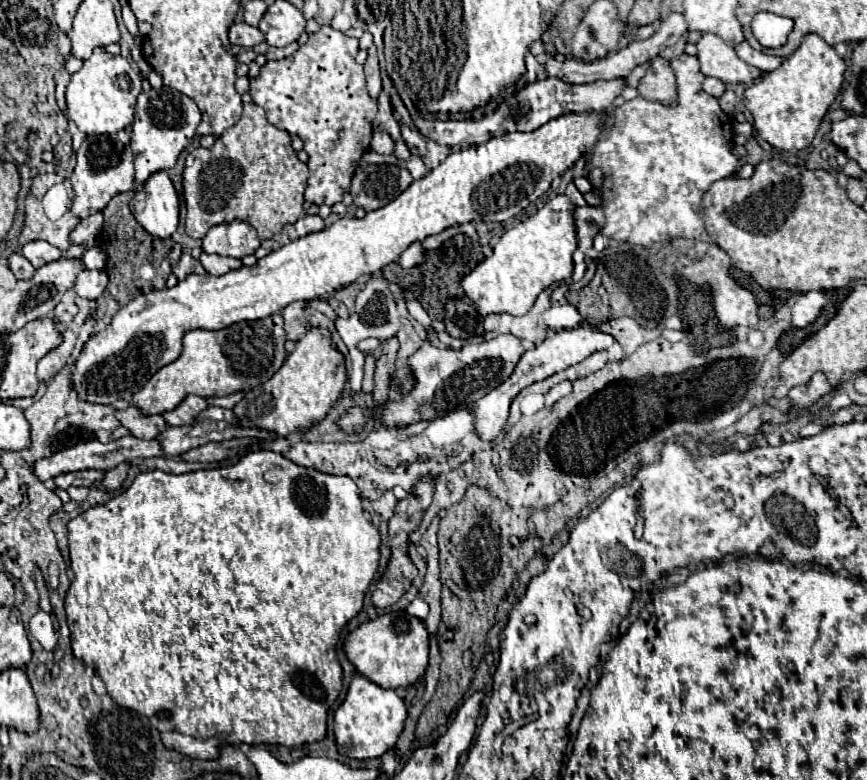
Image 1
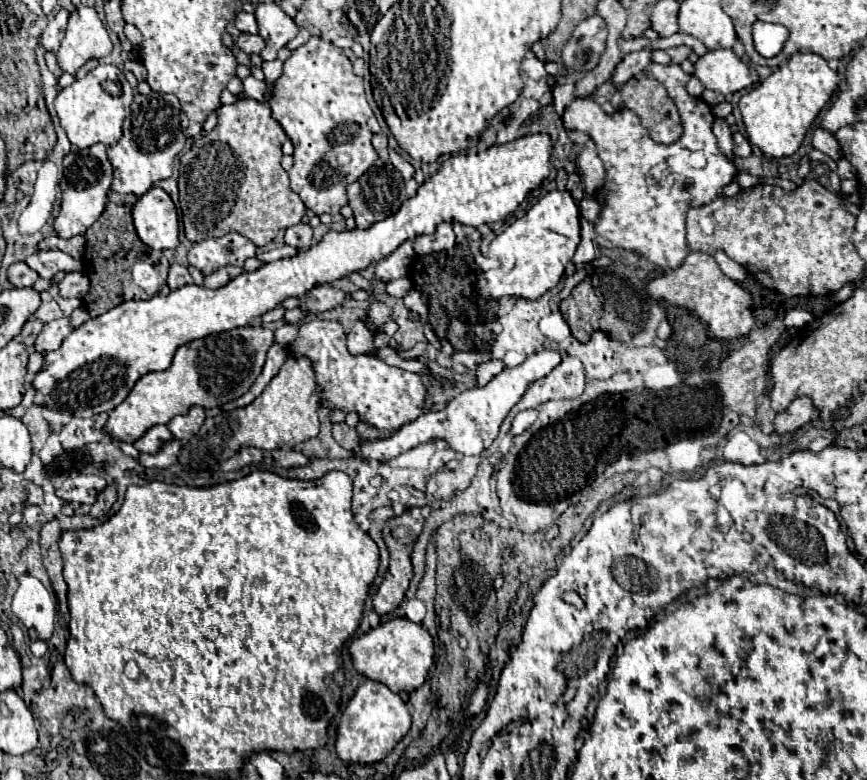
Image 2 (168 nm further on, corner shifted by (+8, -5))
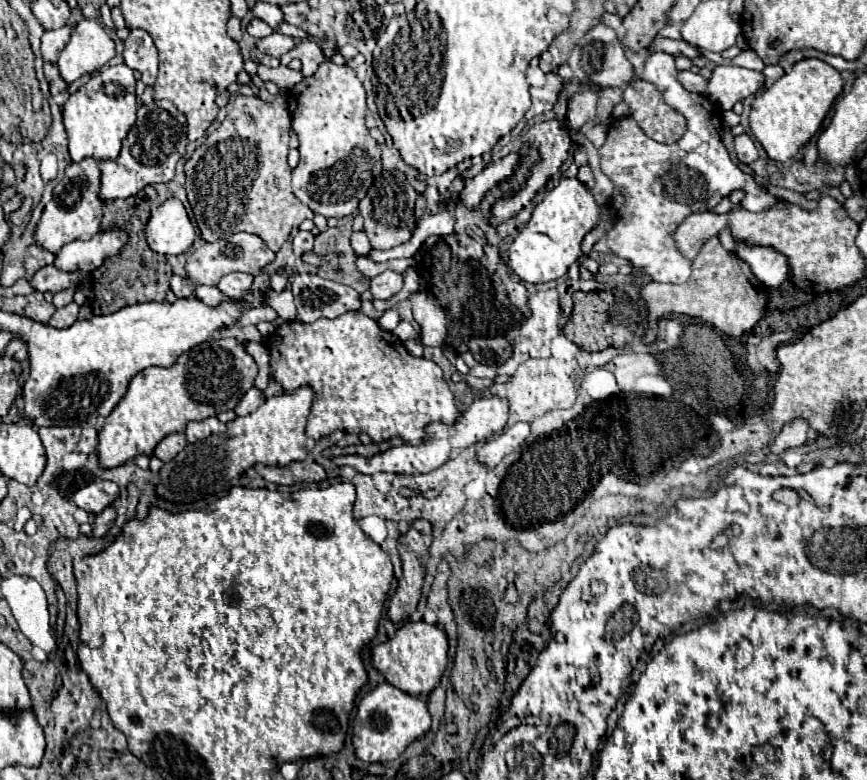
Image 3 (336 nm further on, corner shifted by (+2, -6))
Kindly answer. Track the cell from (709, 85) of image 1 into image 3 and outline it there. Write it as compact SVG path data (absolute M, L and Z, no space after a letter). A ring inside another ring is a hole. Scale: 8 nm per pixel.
M680 71L678 73L678 81L684 85L686 91L700 93L700 95L704 95L706 93L706 87L708 87L708 81L702 75L692 73L692 71Z

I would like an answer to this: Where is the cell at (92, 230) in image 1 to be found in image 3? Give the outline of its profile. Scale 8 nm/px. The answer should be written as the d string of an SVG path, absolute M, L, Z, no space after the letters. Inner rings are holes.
M36 243L30 245L24 255L24 267L26 267L28 277L32 277L32 273L36 273L44 265L52 265L54 259L56 259L56 255L52 251L44 251L44 247L40 247Z

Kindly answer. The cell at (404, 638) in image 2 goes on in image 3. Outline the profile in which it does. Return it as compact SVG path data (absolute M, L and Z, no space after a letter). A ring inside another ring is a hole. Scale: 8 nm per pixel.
M424 621L404 623L396 635L376 647L372 647L372 665L384 675L384 679L408 695L426 697L440 681L448 663L448 637L436 625Z

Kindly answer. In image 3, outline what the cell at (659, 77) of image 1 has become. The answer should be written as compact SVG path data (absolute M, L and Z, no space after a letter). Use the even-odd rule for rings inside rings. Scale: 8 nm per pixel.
M634 79L624 89L624 101L640 129L658 143L678 143L686 131L686 119L668 107L660 91L642 79Z

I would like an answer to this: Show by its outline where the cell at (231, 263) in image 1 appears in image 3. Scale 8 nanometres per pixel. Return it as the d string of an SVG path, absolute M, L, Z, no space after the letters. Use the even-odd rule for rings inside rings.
M228 273L226 277L220 279L218 289L230 299L240 299L250 289L252 279L254 277L248 275L248 273Z

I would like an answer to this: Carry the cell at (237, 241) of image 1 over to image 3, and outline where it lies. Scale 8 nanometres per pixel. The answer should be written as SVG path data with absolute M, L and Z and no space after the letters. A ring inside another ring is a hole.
M234 233L214 243L204 243L196 251L188 255L186 273L196 285L216 285L224 275L234 271L244 271L250 275L258 275L268 263L274 261L274 253L266 247L266 243L258 235L250 233Z

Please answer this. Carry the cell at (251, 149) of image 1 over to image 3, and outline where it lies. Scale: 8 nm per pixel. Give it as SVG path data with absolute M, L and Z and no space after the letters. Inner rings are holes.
M278 91L274 101L268 103L254 95L236 95L232 111L228 111L220 127L196 147L184 171L188 201L204 241L212 243L246 231L258 235L272 251L278 251L292 229L304 219L314 217L290 189L292 169L286 163L290 127L292 119L288 115L284 91Z

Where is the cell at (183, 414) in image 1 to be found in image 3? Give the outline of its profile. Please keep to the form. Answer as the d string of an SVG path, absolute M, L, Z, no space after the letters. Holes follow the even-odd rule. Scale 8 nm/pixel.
M208 417L204 421L192 421L192 423L188 423L184 435L186 435L188 443L196 443L196 441L200 441L200 439L212 435L212 433L224 433L224 431L226 431L224 423L220 423L216 417Z

